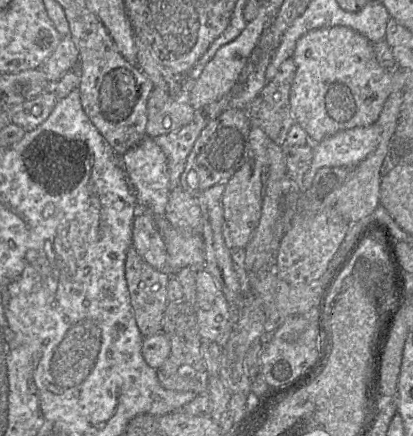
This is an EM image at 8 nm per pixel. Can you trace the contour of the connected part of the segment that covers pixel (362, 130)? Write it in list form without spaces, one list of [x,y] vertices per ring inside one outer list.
[[[374,123],[339,131],[317,143],[312,143],[313,157],[303,176],[300,193],[305,192],[321,167],[343,166],[354,168],[375,150],[380,142],[382,128]]]

